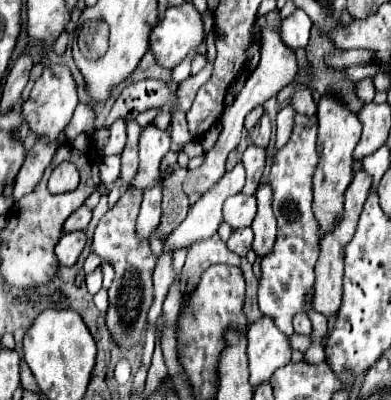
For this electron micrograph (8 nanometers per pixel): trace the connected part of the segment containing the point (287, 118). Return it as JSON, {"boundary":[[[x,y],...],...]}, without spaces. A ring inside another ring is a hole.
{"boundary":[[[287,105],[283,111],[279,111],[277,115],[277,137],[275,137],[275,149],[273,153],[277,153],[277,149],[281,149],[287,141],[289,141],[289,133],[291,133],[291,125],[293,125],[293,107]]]}

